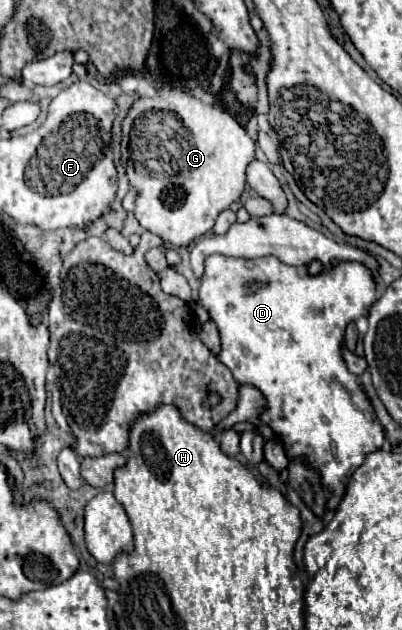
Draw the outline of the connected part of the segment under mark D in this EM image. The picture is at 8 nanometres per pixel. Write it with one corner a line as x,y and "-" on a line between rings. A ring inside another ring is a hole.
210,255
206,259
206,271
202,275
202,283
200,283
200,303
206,307
206,311
210,313
212,321
216,323
218,327
218,333
220,333
220,353
216,355
220,363
224,363
230,371
232,371
232,377
238,385
252,385
256,387
262,397
266,399
266,407
260,415
260,419
272,427
274,431
274,441
282,441
284,445
284,451
288,455
288,459
300,459
302,463
306,463
308,467
316,469
318,475
320,475
320,481
322,485
338,495
338,497
344,497
344,491
346,491
346,483
348,483
348,477
350,473
360,467
362,463
362,457
366,457
368,453
374,453
378,451
378,439
384,439
384,427
382,423
378,421
376,413
374,413
374,407
370,403
370,399
366,397
362,385
358,383
358,377
352,375
348,369
346,369
346,363
342,359
342,347
344,347
344,333
346,333
346,325
350,321
356,321
360,319
362,315
368,315
370,307
376,303
376,281
374,281
374,275
372,271
358,263
358,261
332,261
328,263
318,275
310,275
308,273
308,267
302,265
302,267
292,267
292,265
286,265
282,263
280,259
276,257
260,257
260,259
236,259
236,257
226,257
226,255

